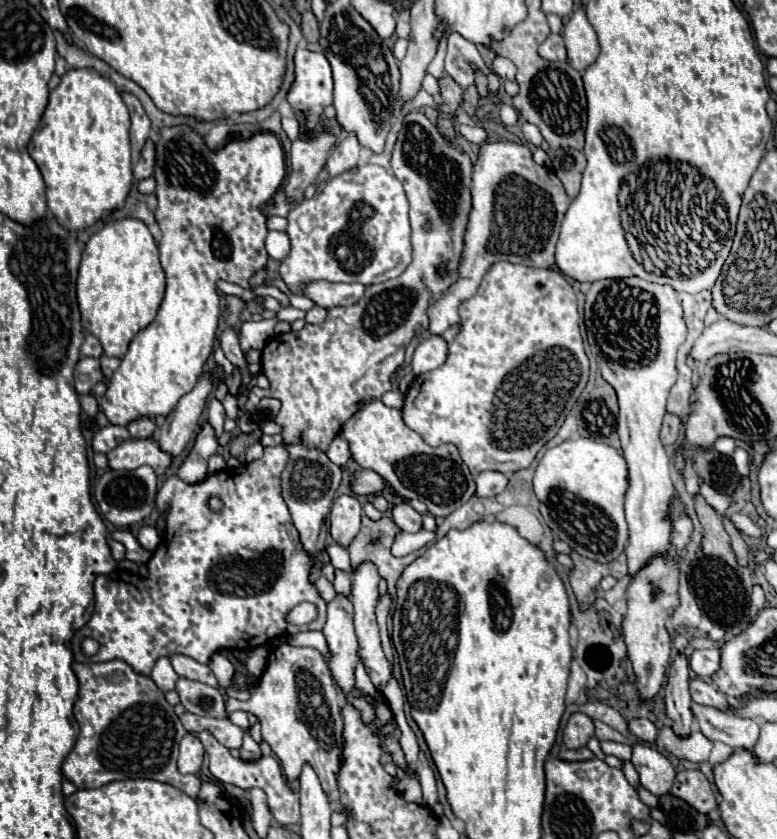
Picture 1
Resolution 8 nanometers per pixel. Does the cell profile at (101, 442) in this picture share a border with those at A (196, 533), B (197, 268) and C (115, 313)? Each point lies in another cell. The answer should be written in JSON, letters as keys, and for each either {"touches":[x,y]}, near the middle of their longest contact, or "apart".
{"A":"apart","B":{"touches":[118,424]},"C":"apart"}

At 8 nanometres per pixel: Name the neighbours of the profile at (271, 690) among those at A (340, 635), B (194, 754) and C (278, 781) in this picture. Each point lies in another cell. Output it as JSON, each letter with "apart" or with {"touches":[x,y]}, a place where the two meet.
{"A":{"touches":[329,668]},"B":"apart","C":{"touches":[282,769]}}

